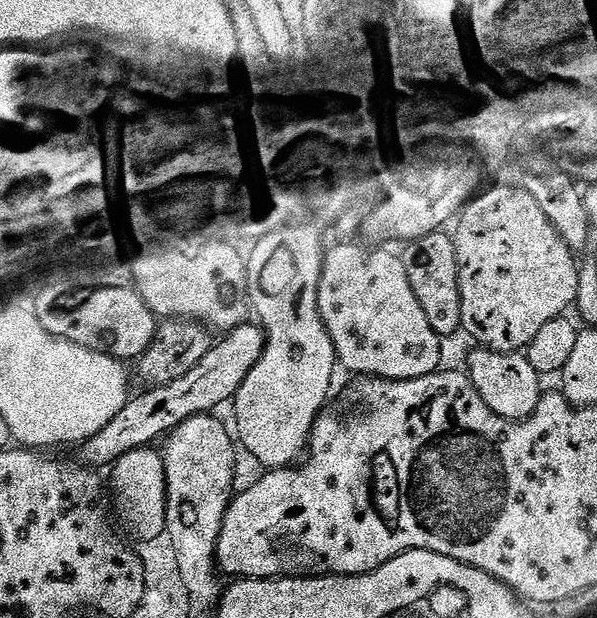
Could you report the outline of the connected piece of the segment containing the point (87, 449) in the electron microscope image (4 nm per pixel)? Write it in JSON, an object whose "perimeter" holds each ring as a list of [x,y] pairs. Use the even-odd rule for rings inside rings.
{"perimeter":[[[244,323],[236,329],[230,330],[226,335],[212,344],[211,350],[181,379],[173,379],[173,383],[165,383],[148,388],[148,393],[139,393],[132,396],[117,411],[117,415],[108,425],[101,427],[97,435],[82,442],[82,464],[88,467],[110,466],[119,457],[139,449],[143,446],[154,446],[155,440],[171,432],[185,419],[210,414],[218,405],[223,405],[234,398],[240,385],[249,375],[249,371],[257,365],[262,357],[263,348],[266,347],[265,333],[258,324]]]}

